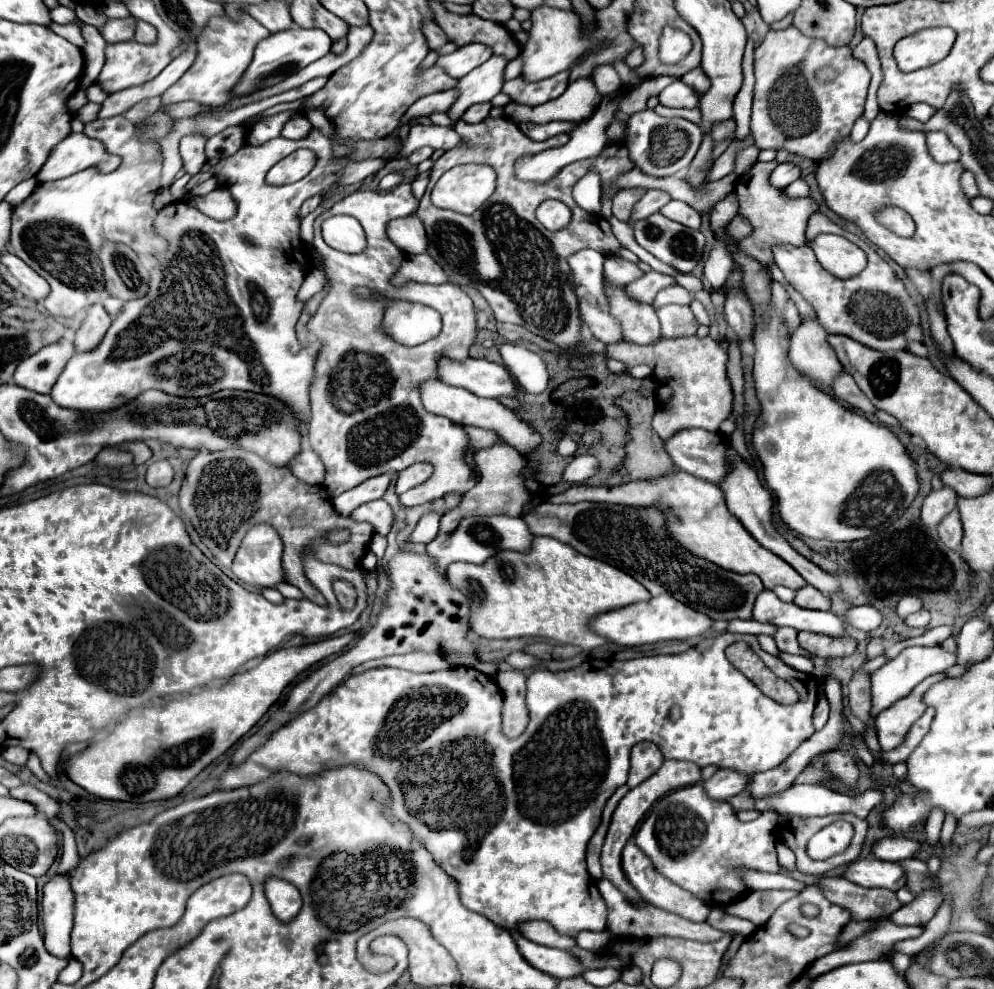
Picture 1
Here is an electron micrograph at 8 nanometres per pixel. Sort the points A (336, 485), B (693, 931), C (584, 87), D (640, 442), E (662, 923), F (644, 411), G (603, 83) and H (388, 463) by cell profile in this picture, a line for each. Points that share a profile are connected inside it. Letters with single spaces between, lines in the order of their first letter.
A H
B E
C
D F
G

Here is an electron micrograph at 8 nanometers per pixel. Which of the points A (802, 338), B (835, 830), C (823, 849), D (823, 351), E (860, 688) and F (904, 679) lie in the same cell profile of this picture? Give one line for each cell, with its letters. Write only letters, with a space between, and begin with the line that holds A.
A D
B C
E
F

